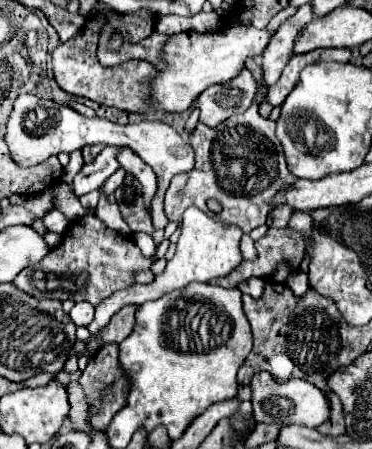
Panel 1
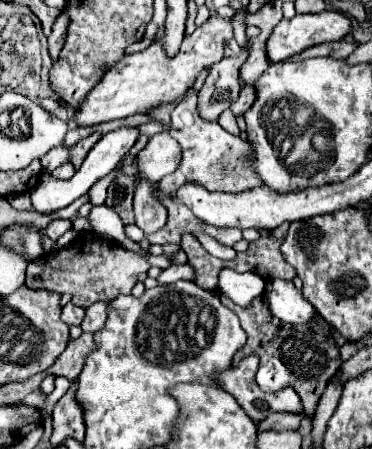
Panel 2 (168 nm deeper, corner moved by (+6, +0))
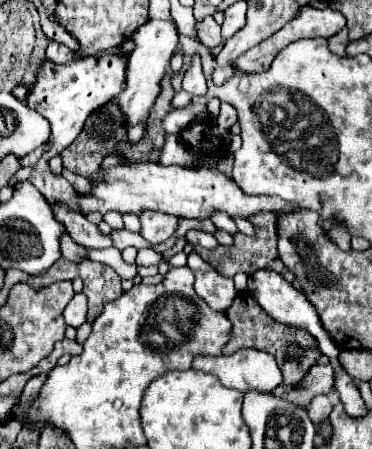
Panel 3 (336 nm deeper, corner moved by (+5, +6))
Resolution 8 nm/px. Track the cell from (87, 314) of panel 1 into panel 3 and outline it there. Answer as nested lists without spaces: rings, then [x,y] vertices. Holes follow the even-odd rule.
[[[81,292],[81,294],[75,294],[71,298],[71,302],[67,304],[63,316],[65,316],[65,322],[69,326],[81,326],[85,322],[85,314],[87,314],[87,296]]]

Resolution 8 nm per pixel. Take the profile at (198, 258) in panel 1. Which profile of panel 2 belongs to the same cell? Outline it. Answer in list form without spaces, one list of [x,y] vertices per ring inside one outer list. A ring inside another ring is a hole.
[[[96,302],[96,304],[92,304],[86,310],[86,318],[82,322],[82,330],[84,332],[98,332],[104,326],[106,318],[108,318],[108,306],[110,306],[110,302]]]

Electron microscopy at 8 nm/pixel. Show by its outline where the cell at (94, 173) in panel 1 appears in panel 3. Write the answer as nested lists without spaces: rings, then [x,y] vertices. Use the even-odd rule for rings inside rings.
[[[149,20],[147,24],[141,26],[141,30],[137,30],[137,34],[133,34],[133,42],[135,42],[135,50],[129,56],[127,84],[125,84],[125,90],[117,98],[119,110],[125,118],[125,128],[131,128],[147,120],[149,110],[155,104],[157,94],[161,92],[161,80],[165,72],[169,70],[171,56],[179,44],[177,24],[173,20]]]

